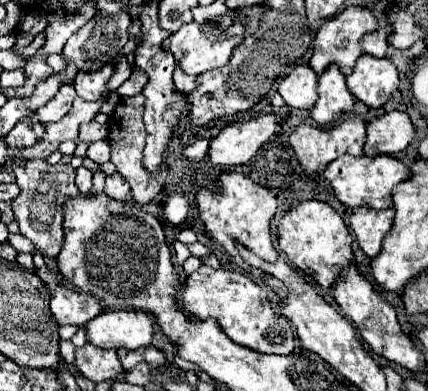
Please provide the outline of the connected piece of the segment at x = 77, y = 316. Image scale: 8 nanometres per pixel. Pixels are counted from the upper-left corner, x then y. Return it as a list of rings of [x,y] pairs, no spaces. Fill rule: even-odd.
[[[57,286],[51,290],[51,312],[57,320],[57,324],[75,324],[83,326],[91,318],[95,318],[101,312],[99,300],[95,300],[91,294],[71,290],[65,286]]]

